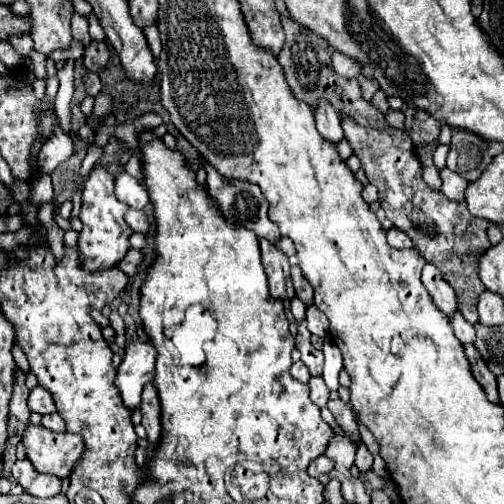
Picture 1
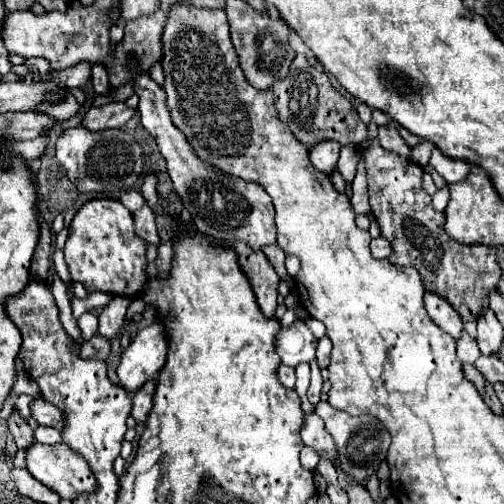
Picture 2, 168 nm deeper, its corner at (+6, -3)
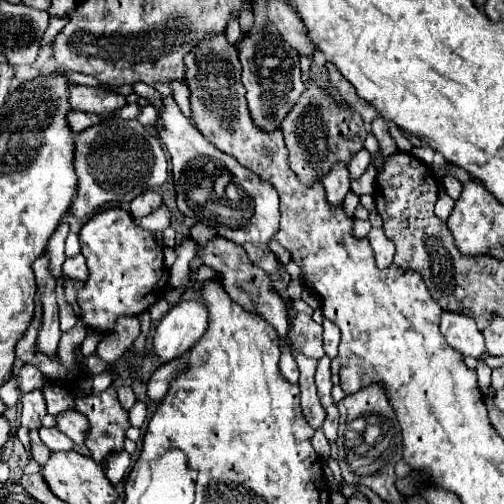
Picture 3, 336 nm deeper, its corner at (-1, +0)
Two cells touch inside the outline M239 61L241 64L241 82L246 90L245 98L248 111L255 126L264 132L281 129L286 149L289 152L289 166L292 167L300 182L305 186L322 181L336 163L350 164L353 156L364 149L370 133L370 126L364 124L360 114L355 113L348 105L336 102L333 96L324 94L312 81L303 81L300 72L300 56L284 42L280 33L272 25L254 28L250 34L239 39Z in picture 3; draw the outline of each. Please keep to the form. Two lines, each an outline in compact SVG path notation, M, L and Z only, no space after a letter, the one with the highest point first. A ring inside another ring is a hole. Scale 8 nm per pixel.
M272 23L252 29L247 37L239 39L238 46L241 82L246 90L246 103L253 123L268 133L281 129L288 112L305 90L299 54L283 41Z
M305 81L305 90L288 112L282 123L289 166L305 186L322 181L336 163L350 164L353 156L364 149L370 126L364 124L360 114L348 105L336 102L333 96L324 94L312 81Z

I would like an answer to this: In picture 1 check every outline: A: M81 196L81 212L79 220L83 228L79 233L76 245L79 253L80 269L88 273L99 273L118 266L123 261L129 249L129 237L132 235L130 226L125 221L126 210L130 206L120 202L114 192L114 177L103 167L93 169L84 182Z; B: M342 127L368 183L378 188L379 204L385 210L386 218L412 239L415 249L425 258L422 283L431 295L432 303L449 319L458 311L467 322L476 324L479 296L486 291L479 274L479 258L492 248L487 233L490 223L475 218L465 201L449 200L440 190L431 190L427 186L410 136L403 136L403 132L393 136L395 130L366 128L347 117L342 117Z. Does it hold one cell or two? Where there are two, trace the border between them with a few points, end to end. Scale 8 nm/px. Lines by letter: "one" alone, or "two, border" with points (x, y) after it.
A: one
B: two, border (426, 263), (431, 263), (454, 291), (458, 310)

